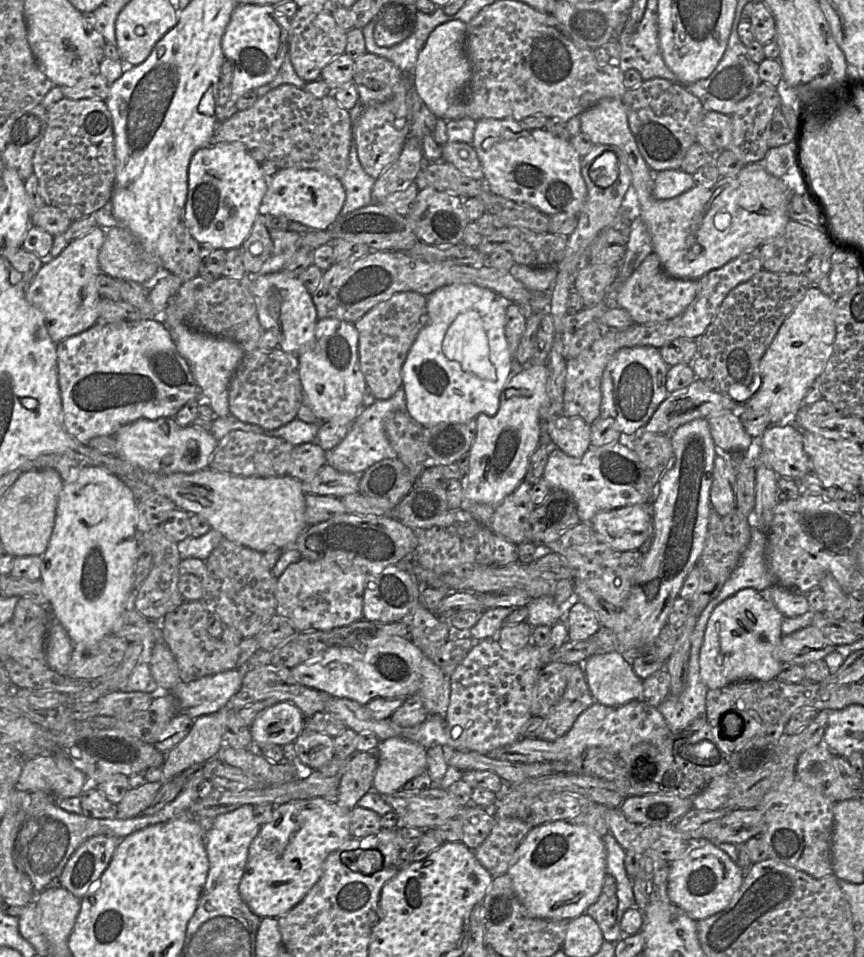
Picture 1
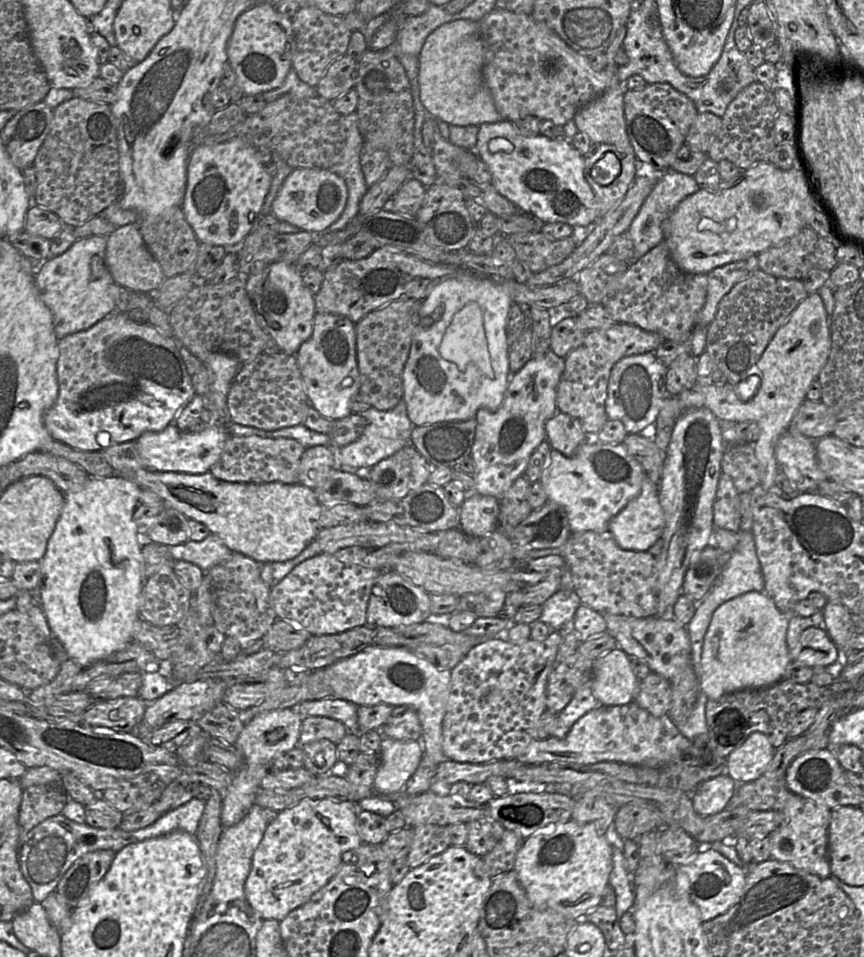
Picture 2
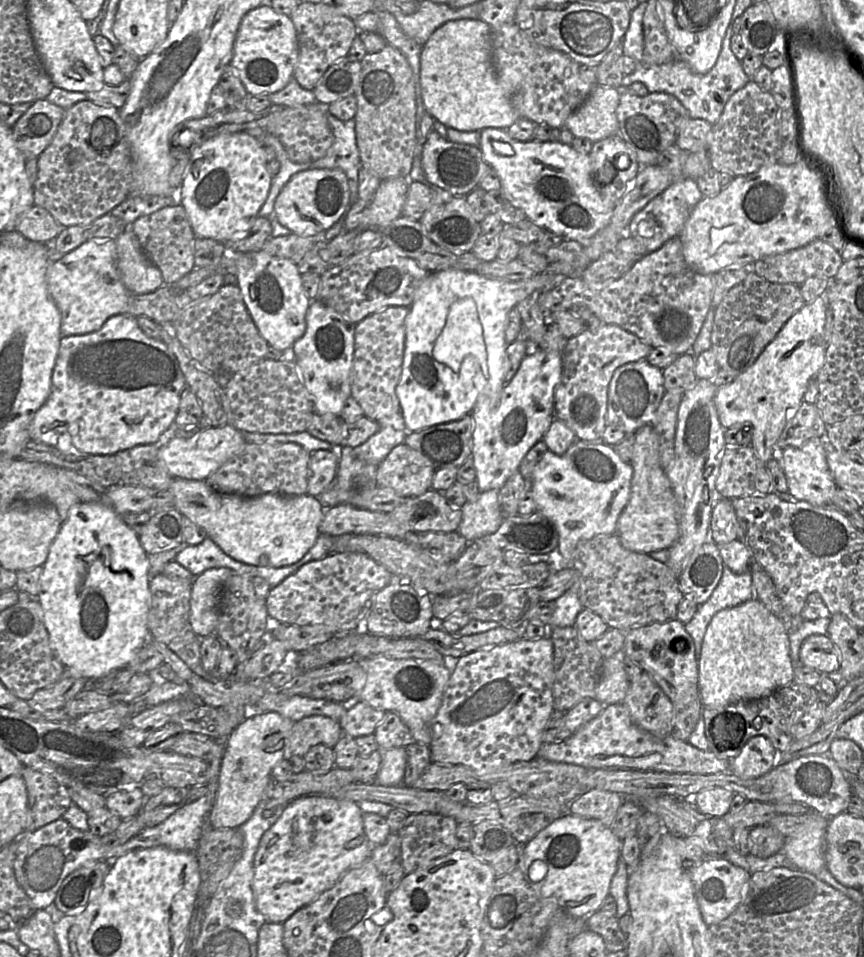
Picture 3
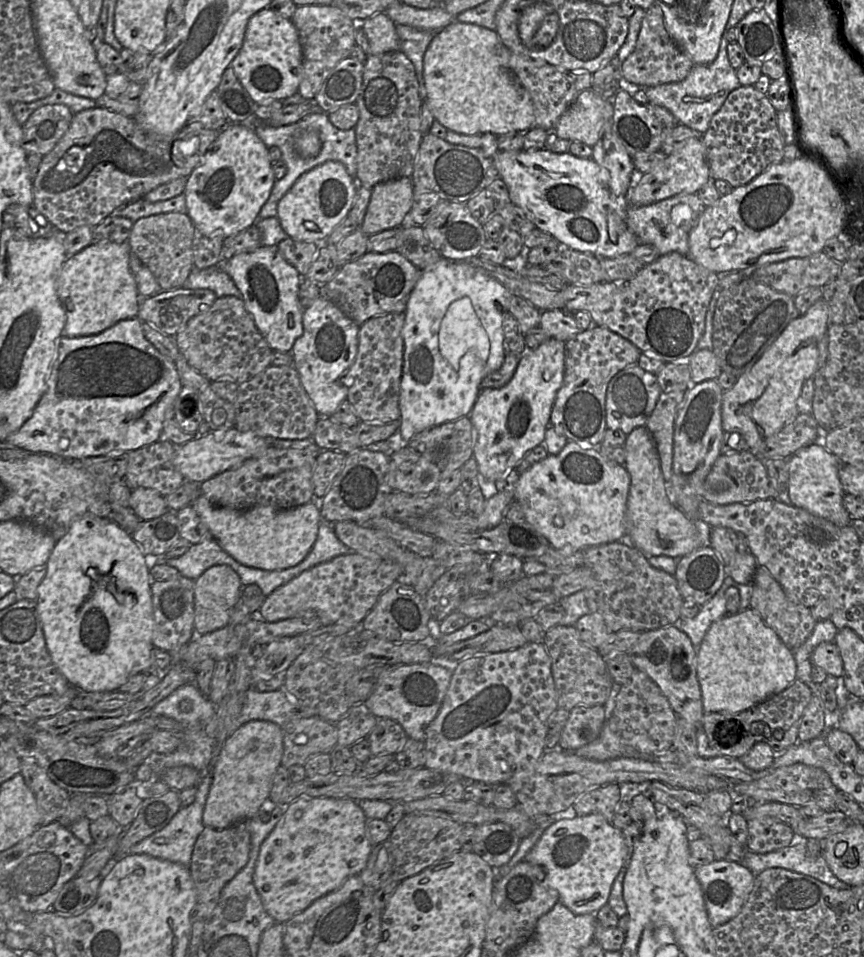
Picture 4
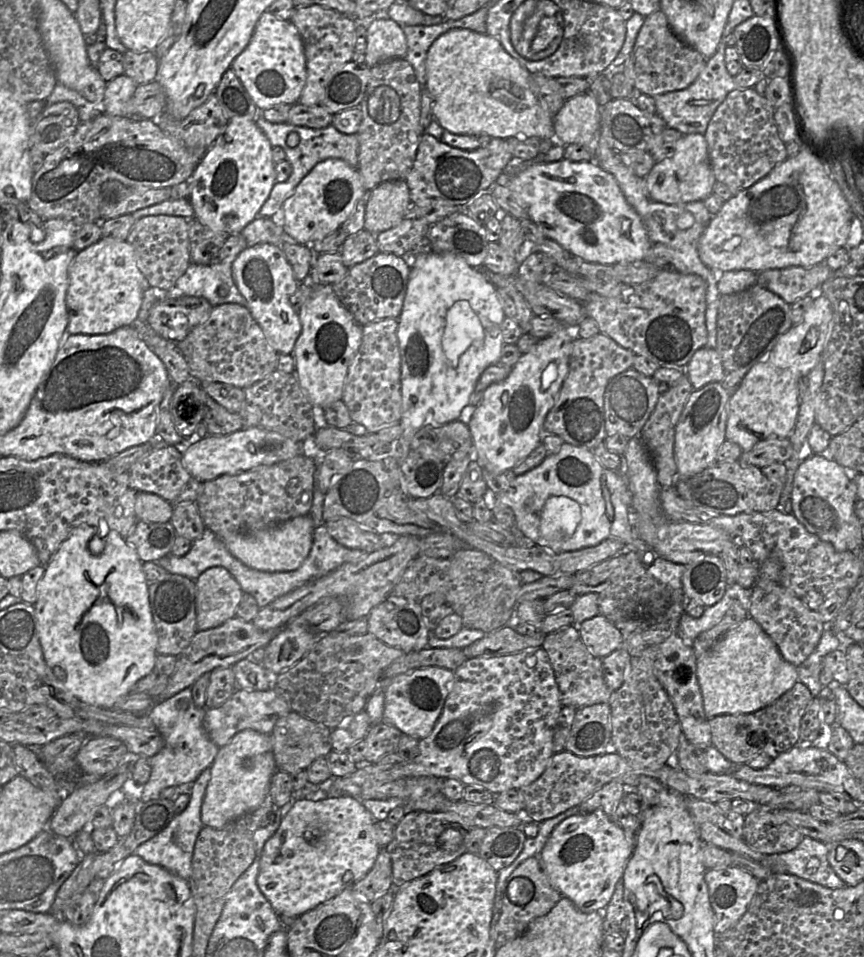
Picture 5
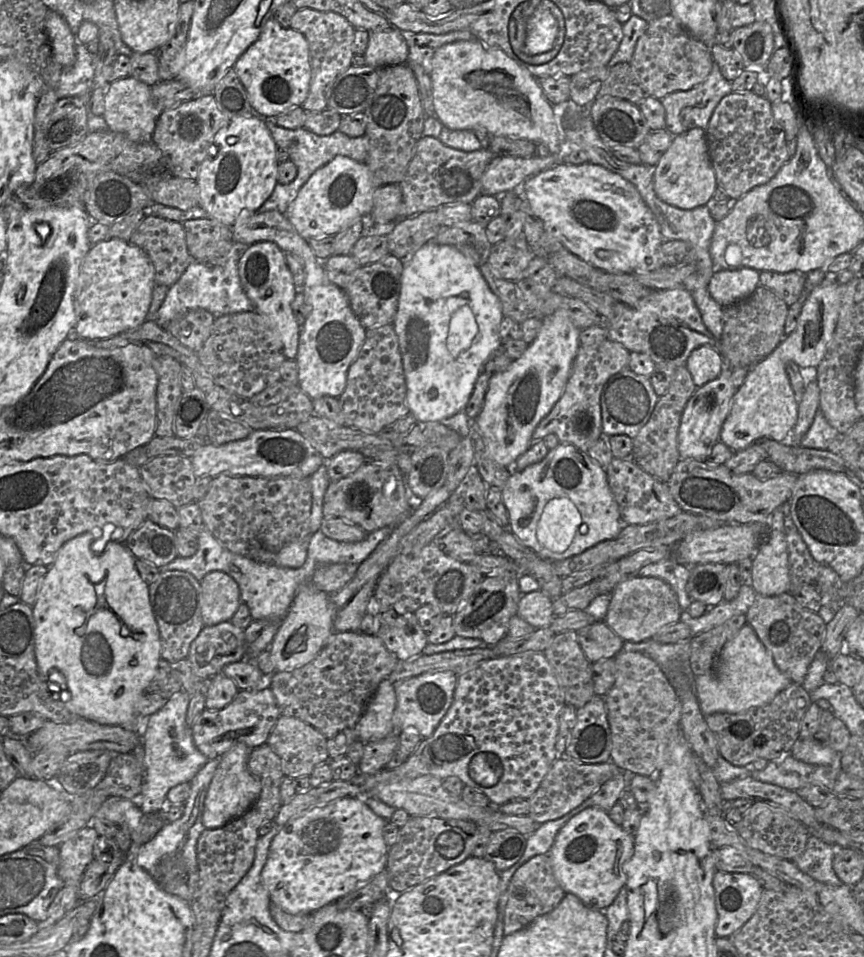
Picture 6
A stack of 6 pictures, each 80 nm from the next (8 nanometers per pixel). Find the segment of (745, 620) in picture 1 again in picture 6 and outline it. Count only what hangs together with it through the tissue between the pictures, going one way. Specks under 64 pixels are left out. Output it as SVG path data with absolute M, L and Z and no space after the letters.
M747 623L725 644L713 670L694 676L695 695L704 716L715 713L737 714L766 705L791 684L791 680L776 666L771 654Z

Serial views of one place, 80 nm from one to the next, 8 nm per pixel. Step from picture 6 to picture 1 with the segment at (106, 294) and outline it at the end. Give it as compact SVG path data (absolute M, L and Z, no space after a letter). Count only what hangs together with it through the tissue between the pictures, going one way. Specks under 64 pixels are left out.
M96 226L71 241L59 256L42 265L26 288L26 299L44 314L48 334L55 343L89 329L99 318L101 297L96 280L101 273L98 254L105 241L105 232Z

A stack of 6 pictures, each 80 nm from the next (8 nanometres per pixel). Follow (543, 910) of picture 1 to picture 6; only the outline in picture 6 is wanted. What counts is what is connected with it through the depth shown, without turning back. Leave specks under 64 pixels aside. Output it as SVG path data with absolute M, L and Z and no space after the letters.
M588 807L572 817L558 832L548 852L554 875L566 893L576 895L592 909L610 906L623 886L626 887L627 865L634 853L634 838L621 825L615 824L608 812L598 807Z

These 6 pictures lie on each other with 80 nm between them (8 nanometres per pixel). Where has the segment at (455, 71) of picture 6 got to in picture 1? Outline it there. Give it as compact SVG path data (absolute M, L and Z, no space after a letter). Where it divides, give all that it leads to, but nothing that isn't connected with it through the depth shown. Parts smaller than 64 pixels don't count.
M461 20L438 25L429 34L413 69L413 86L420 99L437 118L447 121L466 117L466 106L461 99L472 77L465 51L466 31L467 24Z

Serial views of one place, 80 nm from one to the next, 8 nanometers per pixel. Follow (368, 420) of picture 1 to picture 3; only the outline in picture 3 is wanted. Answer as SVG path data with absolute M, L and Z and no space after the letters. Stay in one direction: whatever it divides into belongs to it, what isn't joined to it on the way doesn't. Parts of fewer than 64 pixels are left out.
M401 412L382 418L378 423L378 432L352 449L358 459L373 465L379 465L397 445L405 444L404 440L408 433Z

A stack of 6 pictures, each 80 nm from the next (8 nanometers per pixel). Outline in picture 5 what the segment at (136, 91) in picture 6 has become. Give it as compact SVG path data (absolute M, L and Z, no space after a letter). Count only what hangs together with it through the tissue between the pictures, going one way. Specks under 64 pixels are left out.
M125 74L107 82L103 112L112 116L125 116L125 105L133 96L137 86L138 84Z

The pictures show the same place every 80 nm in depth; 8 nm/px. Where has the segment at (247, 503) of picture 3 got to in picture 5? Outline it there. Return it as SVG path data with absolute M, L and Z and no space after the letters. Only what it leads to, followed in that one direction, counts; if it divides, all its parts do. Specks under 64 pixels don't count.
M310 515L298 516L255 532L237 532L222 538L231 554L246 566L267 572L292 571L307 558L315 524Z

